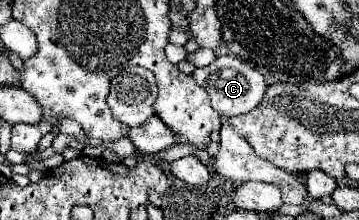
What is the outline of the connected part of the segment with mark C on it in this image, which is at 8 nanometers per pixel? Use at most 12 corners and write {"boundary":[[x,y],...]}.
{"boundary":[[234,55],[216,57],[192,77],[222,117],[262,101],[262,73]]}

